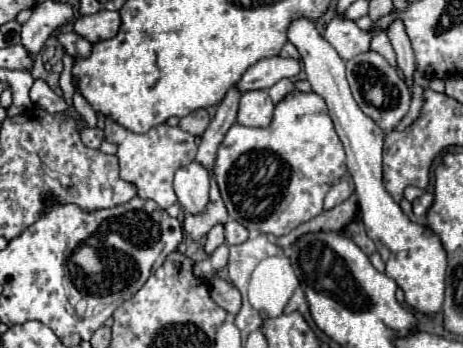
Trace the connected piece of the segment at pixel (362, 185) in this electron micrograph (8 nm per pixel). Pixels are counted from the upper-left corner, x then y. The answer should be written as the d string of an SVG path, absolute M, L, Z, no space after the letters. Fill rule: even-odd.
M298 17L288 27L288 41L298 49L304 63L304 71L312 91L318 93L328 107L328 115L334 123L334 129L346 151L346 165L352 173L356 195L360 203L360 215L366 225L368 237L374 241L376 251L386 263L386 275L392 277L398 287L404 291L406 305L416 309L426 317L436 317L444 301L444 271L446 271L446 253L438 237L424 225L412 223L400 209L400 205L390 197L382 183L382 143L384 131L366 117L358 103L354 101L346 75L344 59L338 57L336 49L318 33L316 23L308 17Z

